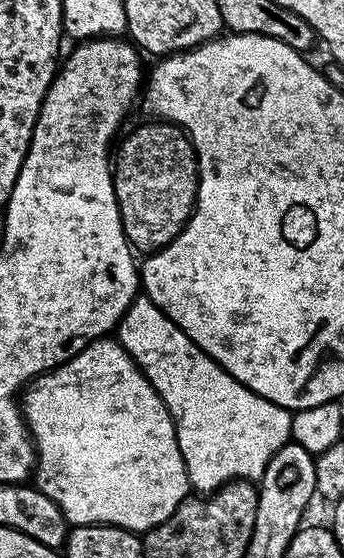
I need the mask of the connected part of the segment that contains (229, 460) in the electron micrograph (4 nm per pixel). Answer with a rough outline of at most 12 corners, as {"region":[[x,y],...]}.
{"region":[[137,296],[114,334],[166,404],[191,489],[259,480],[293,415]]}

